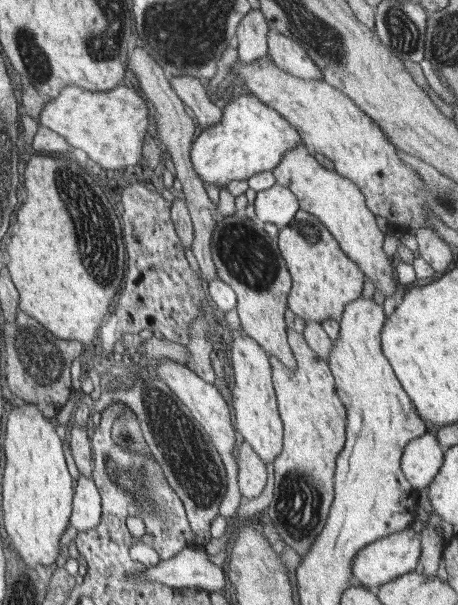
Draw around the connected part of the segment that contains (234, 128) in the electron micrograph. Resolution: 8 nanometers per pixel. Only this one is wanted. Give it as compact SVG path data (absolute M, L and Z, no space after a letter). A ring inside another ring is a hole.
M251 93L234 98L223 110L220 123L206 128L190 147L196 174L208 184L228 184L231 180L248 180L262 171L272 171L286 151L298 148L302 137L278 112L266 107Z

